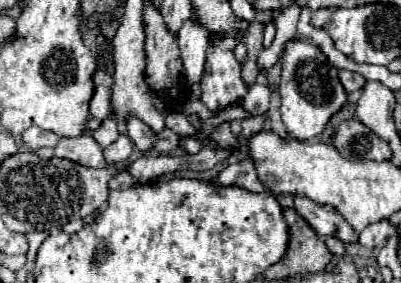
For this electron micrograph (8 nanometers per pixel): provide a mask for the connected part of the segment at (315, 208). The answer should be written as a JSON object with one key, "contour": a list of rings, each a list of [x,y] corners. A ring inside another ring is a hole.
{"contour":[[[295,196],[293,208],[297,210],[299,216],[303,216],[317,230],[317,234],[321,234],[321,236],[335,234],[345,244],[357,242],[355,230],[345,222],[345,218],[341,218],[341,214],[337,210],[325,210],[321,204],[313,202],[307,196]]]}

